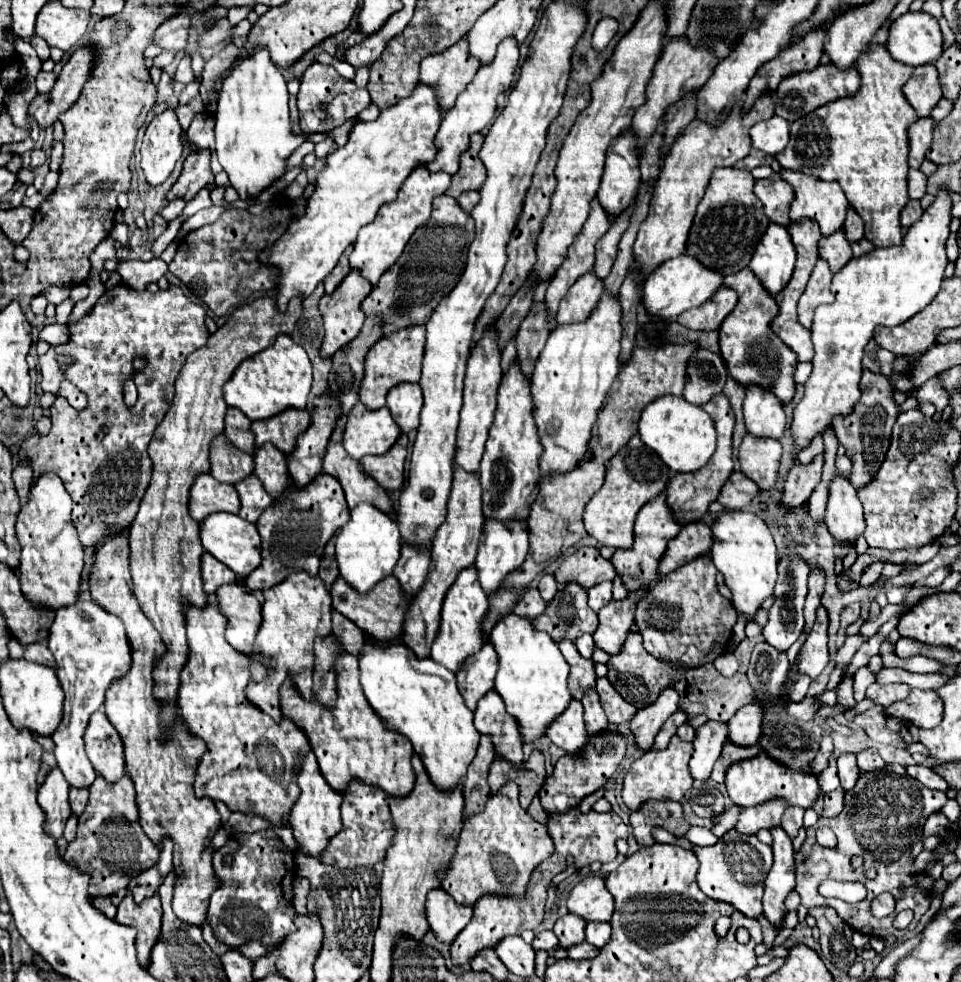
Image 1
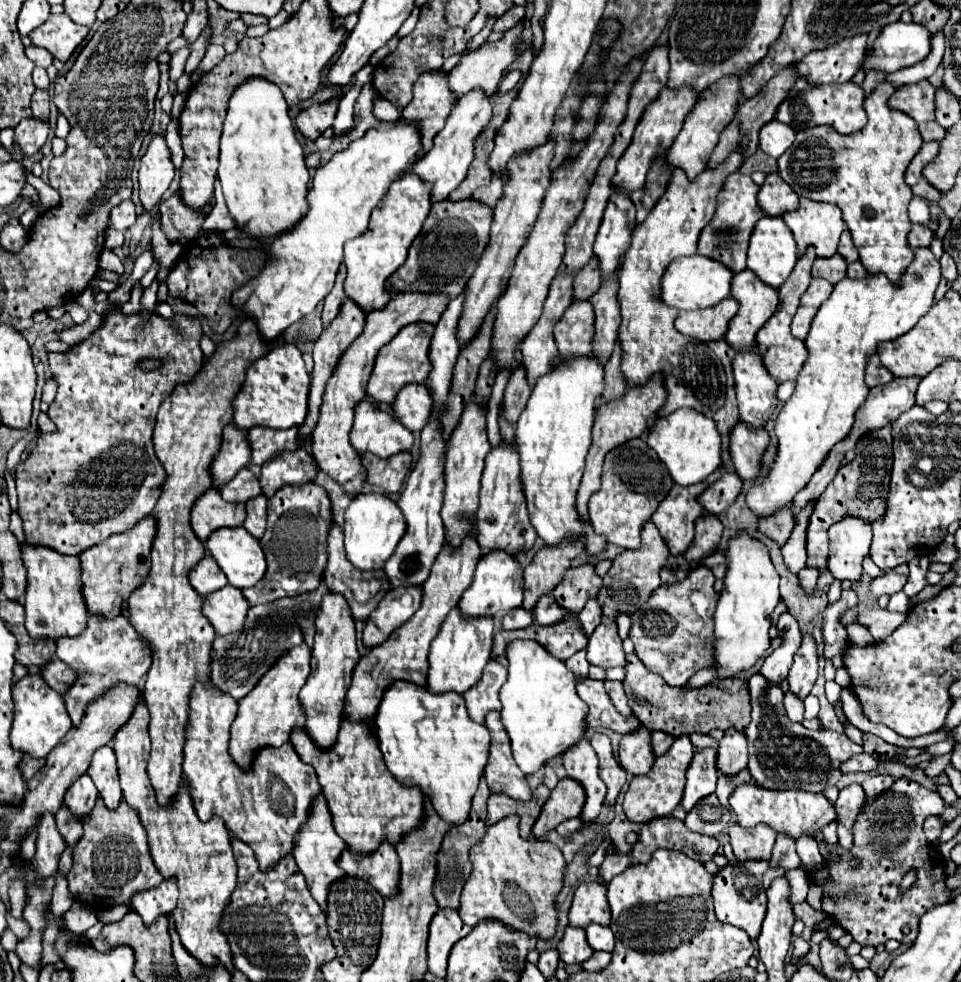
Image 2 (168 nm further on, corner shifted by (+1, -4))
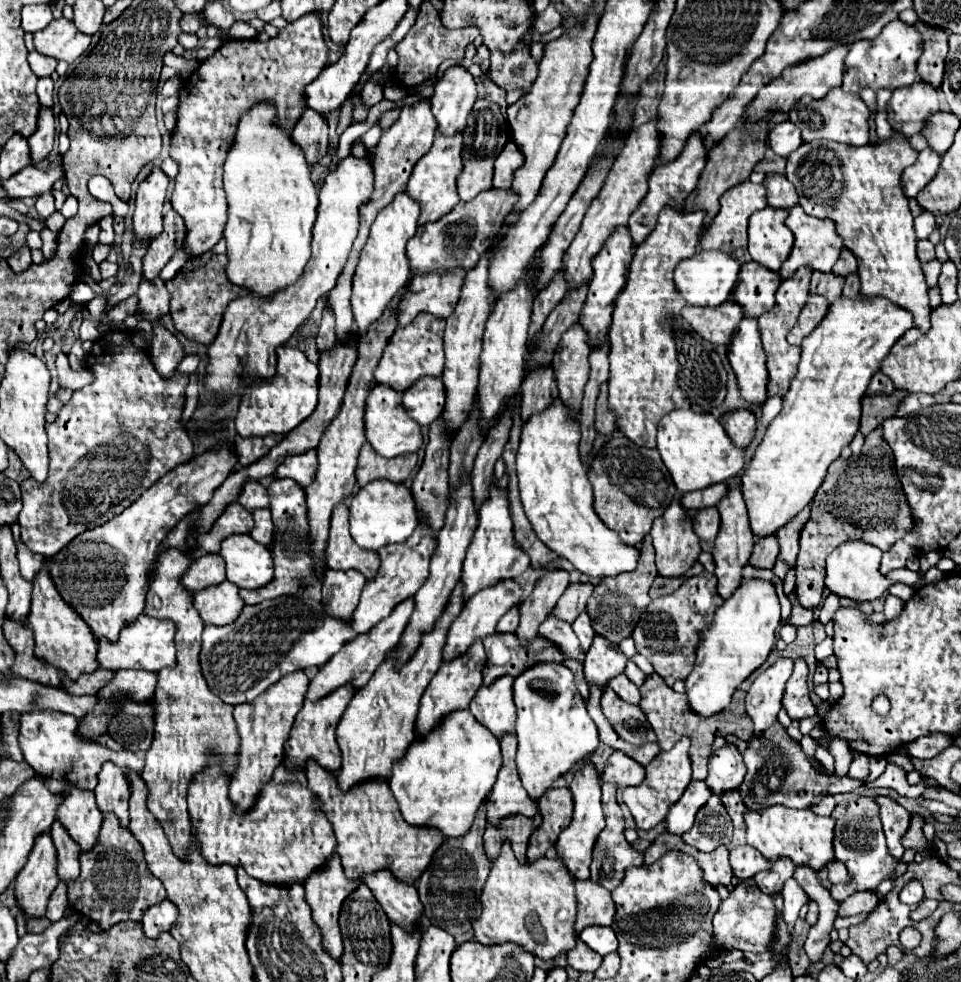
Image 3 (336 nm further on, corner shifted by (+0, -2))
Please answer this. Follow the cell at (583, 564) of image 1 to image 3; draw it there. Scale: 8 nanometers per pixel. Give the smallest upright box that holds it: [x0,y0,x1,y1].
[552,583,594,623]

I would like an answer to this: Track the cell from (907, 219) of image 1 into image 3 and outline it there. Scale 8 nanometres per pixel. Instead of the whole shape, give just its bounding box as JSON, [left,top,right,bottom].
[918,239,934,261]

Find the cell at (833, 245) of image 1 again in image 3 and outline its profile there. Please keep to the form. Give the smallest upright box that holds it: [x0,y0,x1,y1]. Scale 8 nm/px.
[810,271,844,303]

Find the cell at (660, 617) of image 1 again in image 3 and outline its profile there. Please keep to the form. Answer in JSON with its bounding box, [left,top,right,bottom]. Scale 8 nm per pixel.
[632,573,724,687]

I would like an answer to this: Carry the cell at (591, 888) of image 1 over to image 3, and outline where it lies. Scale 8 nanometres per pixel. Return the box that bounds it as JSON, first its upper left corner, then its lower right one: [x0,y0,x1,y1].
[576,881,614,933]

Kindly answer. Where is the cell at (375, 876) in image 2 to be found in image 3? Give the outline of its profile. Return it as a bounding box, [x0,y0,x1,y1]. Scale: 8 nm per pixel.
[360,869,422,931]

